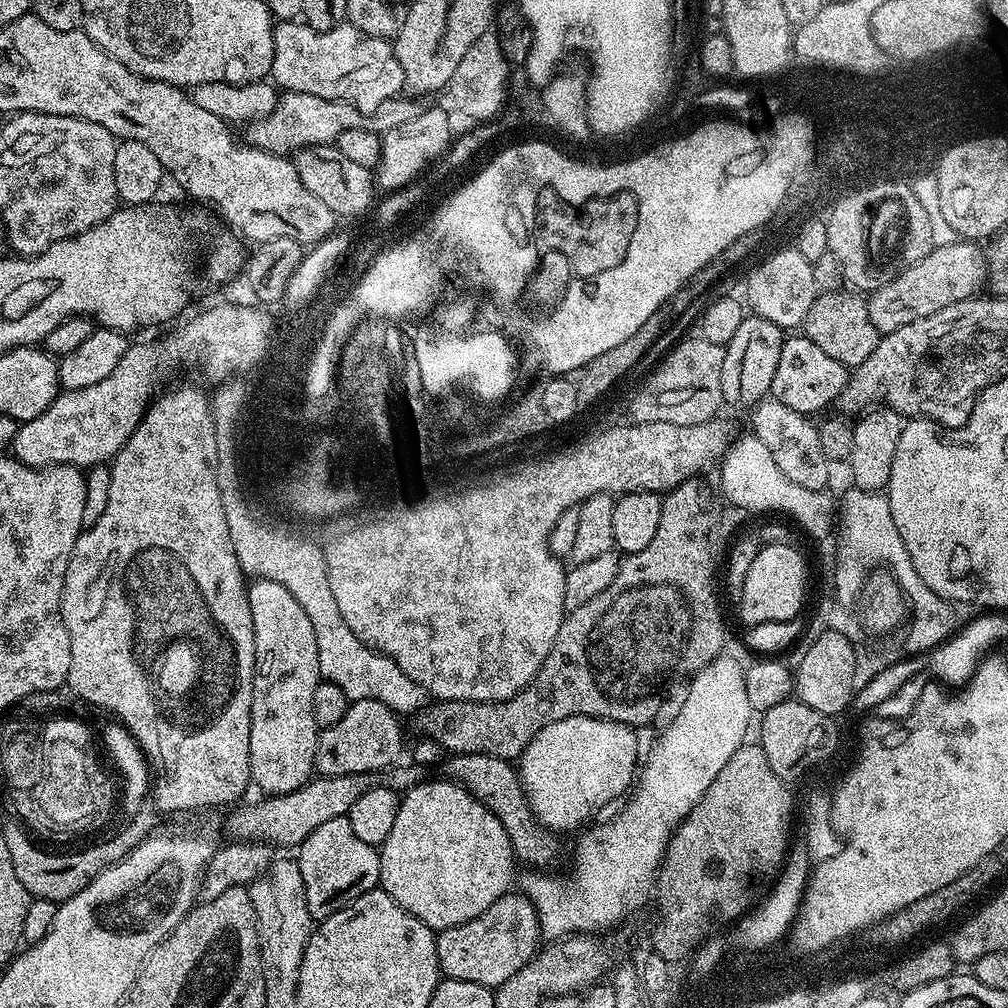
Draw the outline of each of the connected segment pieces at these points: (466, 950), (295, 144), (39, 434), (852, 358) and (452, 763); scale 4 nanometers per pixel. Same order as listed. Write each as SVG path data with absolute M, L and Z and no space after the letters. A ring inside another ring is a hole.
M510 890L498 898L490 910L482 910L478 918L470 918L470 922L462 922L458 926L439 929L435 937L440 971L447 979L478 982L495 990L536 956L542 944L540 915L527 896Z
M284 92L277 99L276 109L270 115L251 121L247 125L248 137L246 140L253 148L261 148L267 152L295 154L300 149L310 146L335 145L336 139L346 134L346 130L361 128L377 134L389 132L394 130L394 126L402 126L402 122L410 122L410 118L418 118L418 114L422 114L425 107L423 99L401 94L390 97L379 106L374 106L374 110L363 112L344 100L327 100L318 98L314 94Z
M129 343L126 354L122 354L122 362L114 366L110 378L102 378L102 382L94 382L94 386L86 386L82 390L61 391L55 402L45 412L38 414L38 418L23 421L11 442L11 455L31 468L48 468L52 464L91 466L111 461L138 426L145 408L157 391L156 367L159 364L160 360L150 345Z
M841 290L817 295L810 306L807 318L802 325L803 335L819 346L834 362L842 362L844 367L855 370L878 346L882 333L869 321L867 301L857 293Z
M458 752L449 755L443 761L443 779L461 784L486 810L490 810L502 822L506 834L510 838L510 846L517 861L525 860L528 866L548 866L556 860L560 852L557 833L545 824L536 820L528 795L520 781L520 773L509 761L498 758L494 754L474 754L473 752Z

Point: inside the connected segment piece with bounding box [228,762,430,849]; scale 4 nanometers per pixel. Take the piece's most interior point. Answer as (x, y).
(288, 819)

